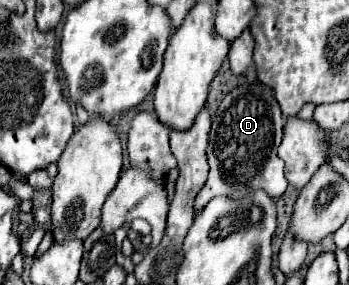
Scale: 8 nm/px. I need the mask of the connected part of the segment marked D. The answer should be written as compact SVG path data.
M243 84L231 90L213 116L207 146L209 178L195 198L195 212L201 212L215 196L241 200L255 190L263 190L271 198L279 198L287 190L283 160L277 156L281 138L283 114L269 86Z

